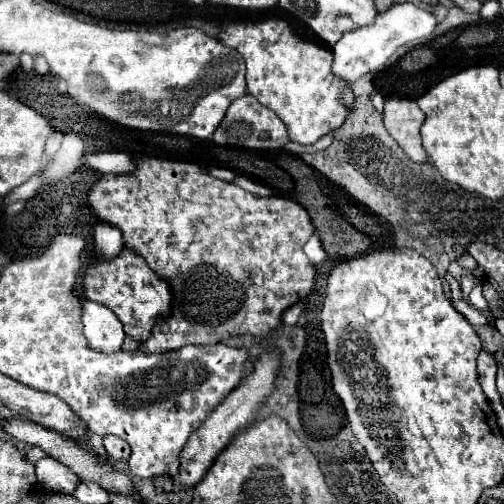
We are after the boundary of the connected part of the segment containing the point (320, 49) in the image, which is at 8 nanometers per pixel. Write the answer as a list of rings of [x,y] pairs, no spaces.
[[[262,20],[262,22],[224,22],[218,32],[218,42],[228,48],[234,48],[244,56],[246,62],[246,88],[252,96],[260,100],[266,108],[276,112],[280,120],[284,120],[290,140],[298,144],[314,144],[322,136],[336,132],[348,118],[348,108],[354,108],[356,96],[352,86],[332,74],[332,52],[316,42],[308,42],[292,32],[286,20]]]

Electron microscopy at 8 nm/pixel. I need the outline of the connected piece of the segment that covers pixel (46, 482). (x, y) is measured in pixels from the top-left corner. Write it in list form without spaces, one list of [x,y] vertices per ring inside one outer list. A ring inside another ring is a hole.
[[[48,456],[36,462],[36,478],[42,488],[48,488],[58,494],[74,494],[76,486],[80,484],[80,478],[76,478],[72,470]]]

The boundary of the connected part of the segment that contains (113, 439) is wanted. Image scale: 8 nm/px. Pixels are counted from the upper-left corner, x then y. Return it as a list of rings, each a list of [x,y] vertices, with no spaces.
[[[104,436],[104,448],[112,460],[126,462],[130,458],[130,446],[118,436]]]

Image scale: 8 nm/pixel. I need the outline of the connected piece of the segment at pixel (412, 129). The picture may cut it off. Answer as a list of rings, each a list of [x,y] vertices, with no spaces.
[[[390,98],[384,104],[386,130],[404,150],[404,154],[418,164],[428,162],[428,154],[422,148],[422,138],[420,138],[420,126],[424,124],[424,120],[426,116],[414,100]]]

